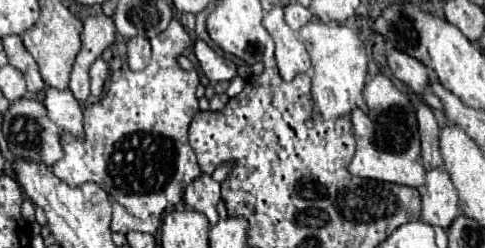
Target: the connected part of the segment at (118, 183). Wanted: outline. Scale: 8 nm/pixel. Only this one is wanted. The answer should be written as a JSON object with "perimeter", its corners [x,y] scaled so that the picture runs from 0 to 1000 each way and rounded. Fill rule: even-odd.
{"perimeter":[[[363,77],[351,85],[338,133],[309,157],[309,173],[313,238],[301,278],[239,278],[227,310],[227,351],[214,399],[173,431],[173,552],[161,560],[136,528],[124,544],[132,633],[107,665],[107,690],[120,722],[136,730],[148,754],[169,746],[177,730],[206,746],[235,810],[260,835],[264,859],[301,899],[313,899],[313,923],[322,931],[334,899],[334,859],[346,835],[367,827],[379,794],[379,762],[388,754],[388,738],[416,706],[404,657],[404,625],[388,577],[388,512],[396,472],[408,456],[404,351],[412,319],[404,286],[379,286],[367,262],[367,222],[396,181],[396,157]]]}

